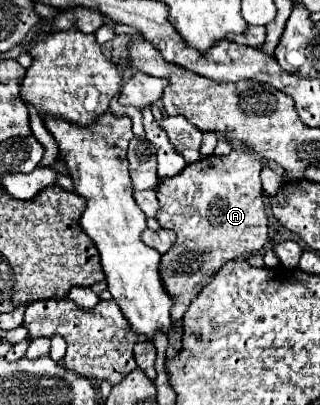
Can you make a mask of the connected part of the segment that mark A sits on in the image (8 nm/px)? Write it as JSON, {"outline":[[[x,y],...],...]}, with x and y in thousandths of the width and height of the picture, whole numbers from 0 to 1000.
{"outline":[[[741,365],[741,370],[722,370],[716,385],[628,390],[622,400],[578,410],[578,420],[559,425],[553,435],[497,444],[497,454],[484,459],[484,474],[497,489],[497,523],[484,538],[503,553],[503,563],[534,563],[553,578],[553,593],[534,607],[534,617],[503,632],[503,657],[497,657],[509,706],[522,711],[522,721],[534,721],[547,741],[547,756],[534,760],[534,790],[559,795],[572,785],[597,741],[628,721],[641,701],[659,696],[672,672],[684,672],[684,662],[703,647],[747,632],[772,637],[828,607],[834,528],[822,504],[822,464],[809,444],[816,415],[822,415],[822,400],[791,375]]]}

